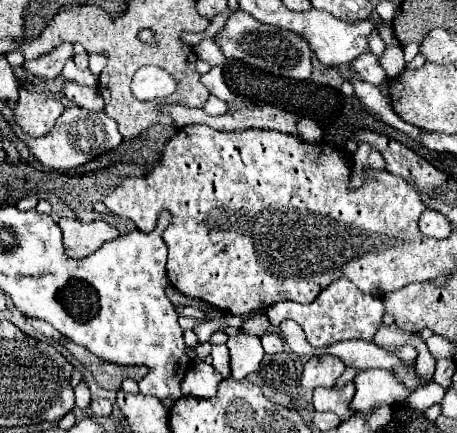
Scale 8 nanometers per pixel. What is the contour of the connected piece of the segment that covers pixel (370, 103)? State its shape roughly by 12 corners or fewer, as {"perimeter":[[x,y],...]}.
{"perimeter":[[350,74],[356,98],[386,124],[420,142],[420,128],[396,116],[378,86]]}

